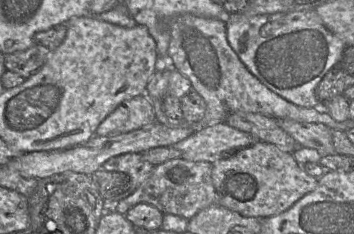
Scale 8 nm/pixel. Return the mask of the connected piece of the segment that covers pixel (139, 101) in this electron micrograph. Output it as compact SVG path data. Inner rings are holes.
M145 93L123 101L99 124L95 135L126 133L156 121L153 104Z

